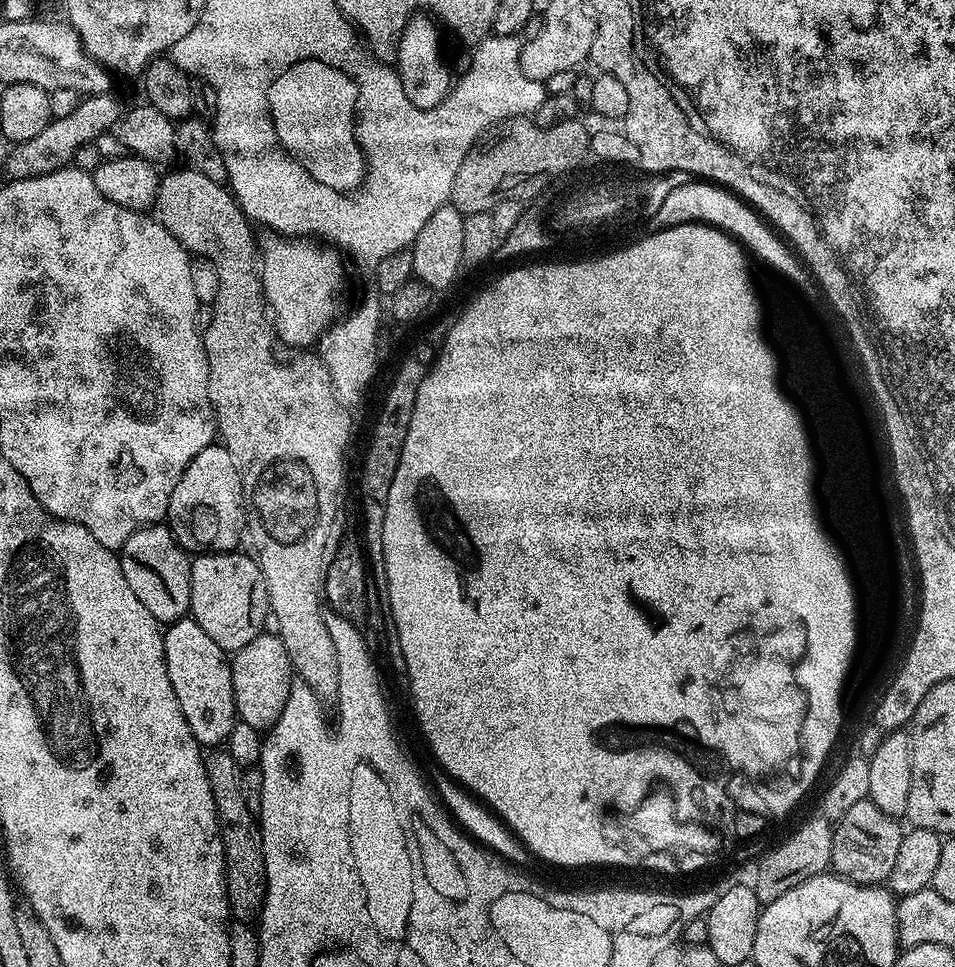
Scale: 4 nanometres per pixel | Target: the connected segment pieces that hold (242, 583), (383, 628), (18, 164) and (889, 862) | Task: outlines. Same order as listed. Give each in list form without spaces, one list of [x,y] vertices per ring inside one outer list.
[[[240,550],[205,552],[192,560],[191,619],[196,620],[198,626],[202,626],[202,630],[206,630],[210,638],[214,638],[214,642],[218,642],[218,646],[225,654],[235,654],[238,650],[242,650],[242,646],[246,646],[246,642],[254,642],[254,638],[265,631],[264,619],[267,621],[270,616],[268,591],[260,565],[253,557],[251,560],[242,553]]]
[[[357,518],[344,532],[340,545],[331,553],[324,570],[322,596],[332,607],[335,615],[346,618],[362,634],[368,644],[368,651],[375,654],[381,661],[399,665],[402,661],[400,642],[396,639],[396,627],[392,619],[382,621],[376,617],[376,596],[387,597],[388,584],[384,579],[384,555],[380,549],[379,532],[368,531],[367,523]]]
[[[104,93],[81,99],[78,108],[68,117],[52,120],[37,137],[15,145],[2,163],[2,168],[9,172],[8,176],[13,180],[28,180],[67,167],[78,149],[95,143],[102,133],[109,131],[119,121],[122,110],[111,96]]]
[[[871,798],[858,802],[852,809],[846,810],[841,820],[835,821],[831,871],[856,884],[883,885],[890,870],[894,870],[894,858],[898,855],[898,846],[903,837],[901,825],[893,817],[878,810]]]

